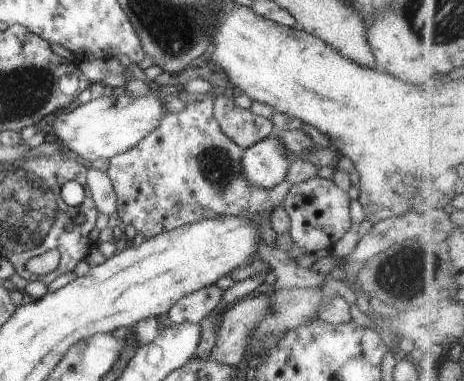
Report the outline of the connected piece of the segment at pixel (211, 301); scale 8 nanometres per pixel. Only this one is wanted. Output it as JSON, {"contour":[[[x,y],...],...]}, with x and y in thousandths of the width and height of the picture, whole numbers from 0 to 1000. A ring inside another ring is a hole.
{"contour":[[[468,751],[435,753],[422,766],[386,782],[358,824],[373,848],[427,850],[472,798],[478,772],[481,764]]]}

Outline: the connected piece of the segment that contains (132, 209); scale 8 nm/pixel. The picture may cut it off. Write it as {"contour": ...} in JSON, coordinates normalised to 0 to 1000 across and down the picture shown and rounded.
{"contour":[[[453,241],[427,249],[418,265],[401,268],[394,289],[377,299],[356,291],[343,310],[343,325],[291,383],[235,417],[228,457],[250,512],[250,556],[261,596],[278,588],[317,627],[399,588],[457,575],[459,567],[519,567],[554,588],[554,625],[591,659],[586,648],[595,612],[584,601],[580,556],[610,528],[623,486],[610,472],[586,493],[563,496],[537,483],[519,462],[515,409],[522,391],[481,354],[459,302],[466,247]]]}

